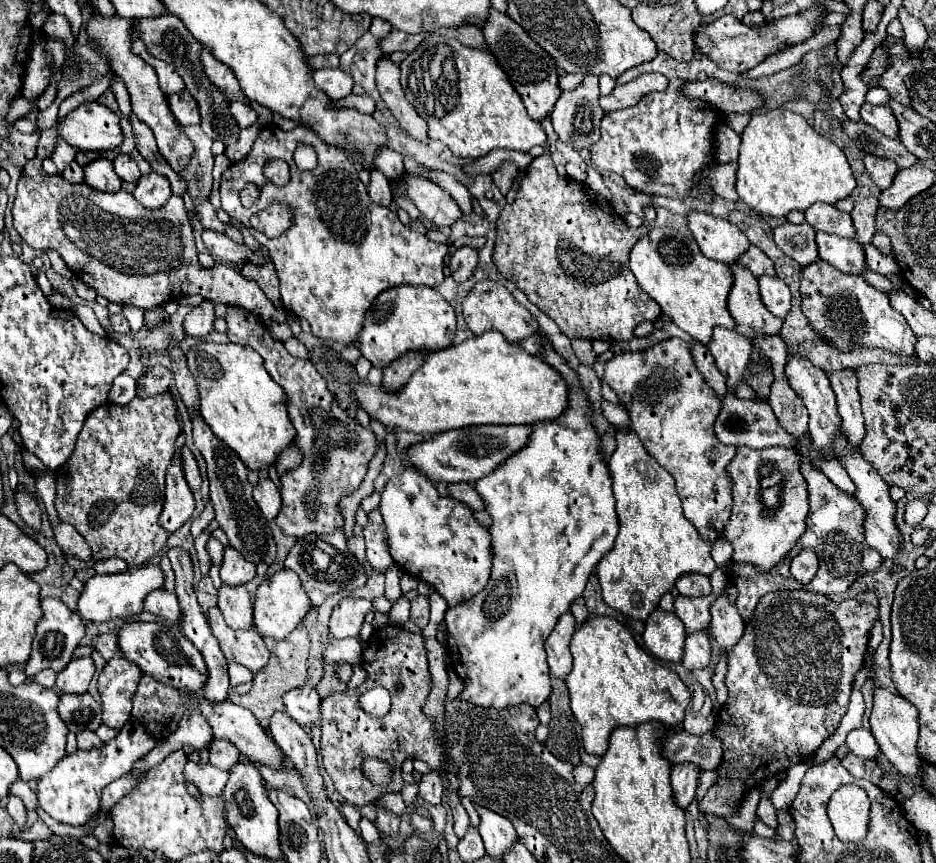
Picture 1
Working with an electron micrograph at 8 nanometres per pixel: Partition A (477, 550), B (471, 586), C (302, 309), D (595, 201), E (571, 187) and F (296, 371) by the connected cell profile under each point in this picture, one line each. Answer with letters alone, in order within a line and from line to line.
A B
C
D E
F

